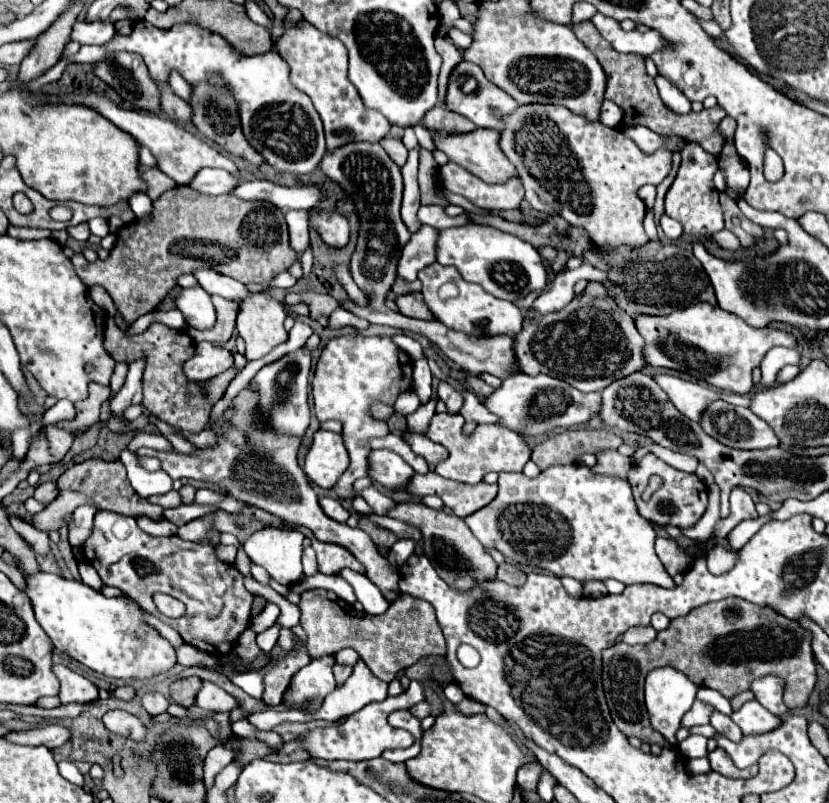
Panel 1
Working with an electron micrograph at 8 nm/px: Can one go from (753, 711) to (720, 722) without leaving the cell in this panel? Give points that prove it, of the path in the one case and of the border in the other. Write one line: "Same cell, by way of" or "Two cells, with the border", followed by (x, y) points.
Two cells, with the border (730, 716), (731, 720), (733, 720), (733, 722), (741, 729), (741, 732), (743, 733), (744, 737)

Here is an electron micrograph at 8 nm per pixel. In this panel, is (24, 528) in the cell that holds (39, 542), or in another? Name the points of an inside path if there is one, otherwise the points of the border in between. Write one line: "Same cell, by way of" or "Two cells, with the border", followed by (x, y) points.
Same cell, by way of (34, 536)

